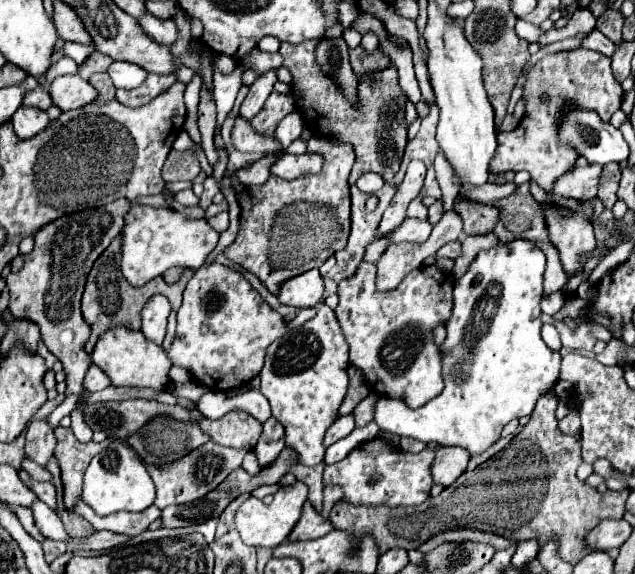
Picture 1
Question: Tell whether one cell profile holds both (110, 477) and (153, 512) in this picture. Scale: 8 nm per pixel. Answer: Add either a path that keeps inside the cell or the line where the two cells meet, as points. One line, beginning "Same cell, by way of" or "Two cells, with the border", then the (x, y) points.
Two cells, with the border (81, 497), (82, 501), (101, 517), (111, 516), (123, 511), (131, 513), (143, 512), (146, 508), (154, 505)

